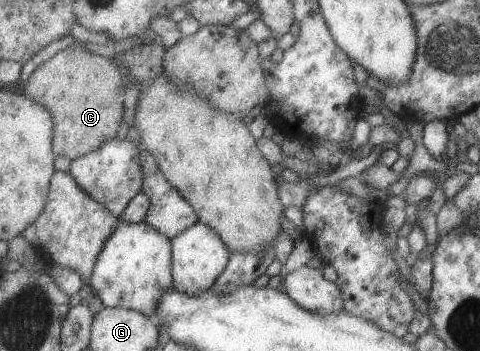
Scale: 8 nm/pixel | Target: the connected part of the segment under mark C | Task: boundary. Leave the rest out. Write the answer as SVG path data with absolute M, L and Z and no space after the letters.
M75 39L38 65L21 91L26 98L42 105L51 114L52 152L69 160L87 155L102 146L106 139L114 138L123 115L123 105L118 96L124 90L118 66L112 59L87 51L83 45Z

